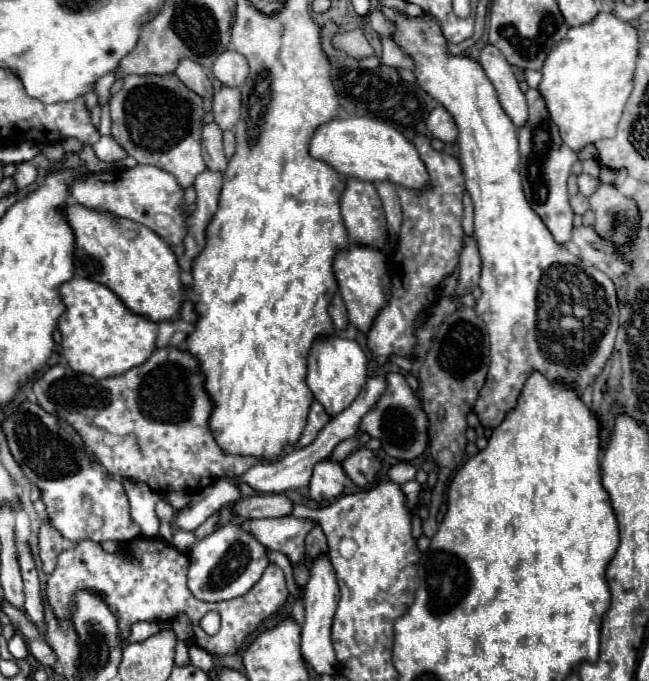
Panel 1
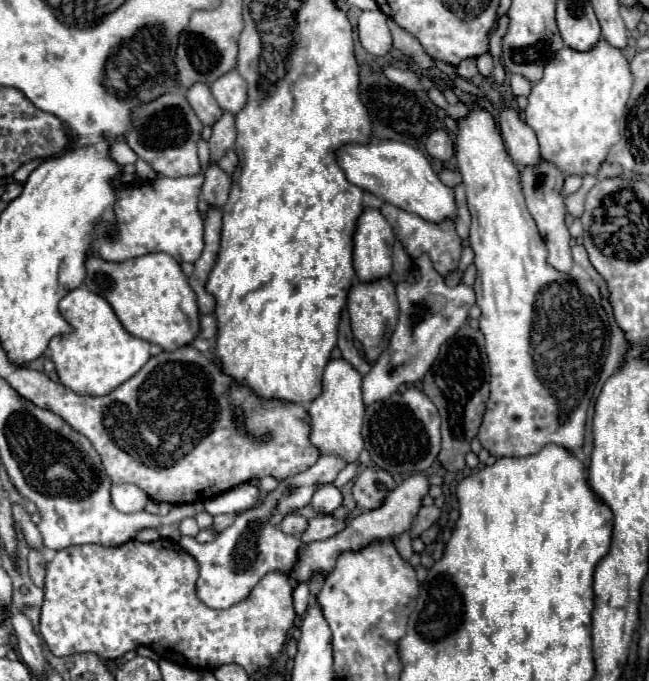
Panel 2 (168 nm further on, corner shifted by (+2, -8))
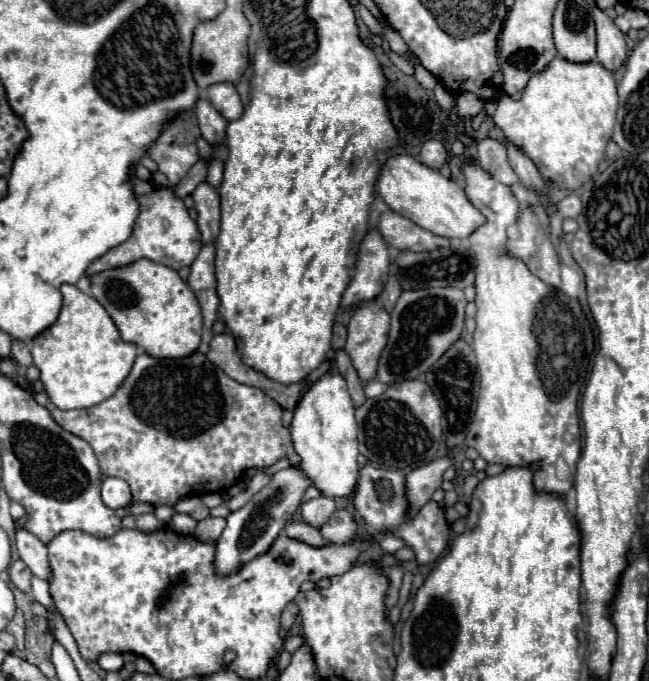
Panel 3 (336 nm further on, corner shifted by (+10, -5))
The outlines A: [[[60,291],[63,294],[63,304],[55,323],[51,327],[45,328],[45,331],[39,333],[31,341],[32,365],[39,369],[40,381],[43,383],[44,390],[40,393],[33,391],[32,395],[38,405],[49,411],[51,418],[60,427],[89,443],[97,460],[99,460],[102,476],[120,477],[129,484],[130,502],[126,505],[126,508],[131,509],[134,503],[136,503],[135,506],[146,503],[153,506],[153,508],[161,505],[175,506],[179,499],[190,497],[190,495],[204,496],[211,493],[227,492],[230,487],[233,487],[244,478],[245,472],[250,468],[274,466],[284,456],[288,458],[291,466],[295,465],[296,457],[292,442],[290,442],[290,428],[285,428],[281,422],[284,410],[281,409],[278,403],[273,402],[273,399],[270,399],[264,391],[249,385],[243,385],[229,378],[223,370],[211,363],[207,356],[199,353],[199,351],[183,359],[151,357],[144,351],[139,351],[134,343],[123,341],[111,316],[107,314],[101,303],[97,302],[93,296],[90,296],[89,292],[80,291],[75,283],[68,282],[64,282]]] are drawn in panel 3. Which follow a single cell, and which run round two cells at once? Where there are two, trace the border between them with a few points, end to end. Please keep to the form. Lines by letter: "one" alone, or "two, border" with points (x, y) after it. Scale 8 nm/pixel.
A: two, border (139, 351), (124, 381), (110, 396), (93, 406), (60, 410), (48, 399), (44, 391)

